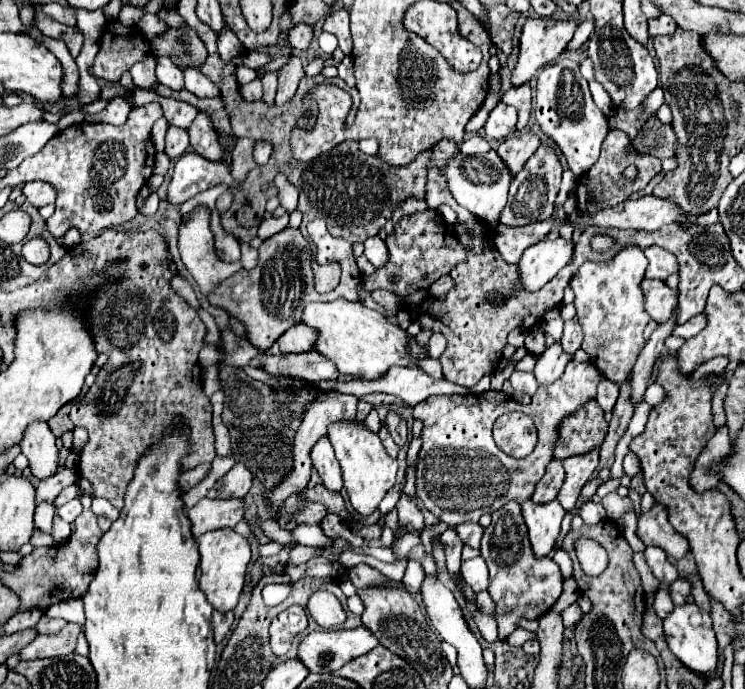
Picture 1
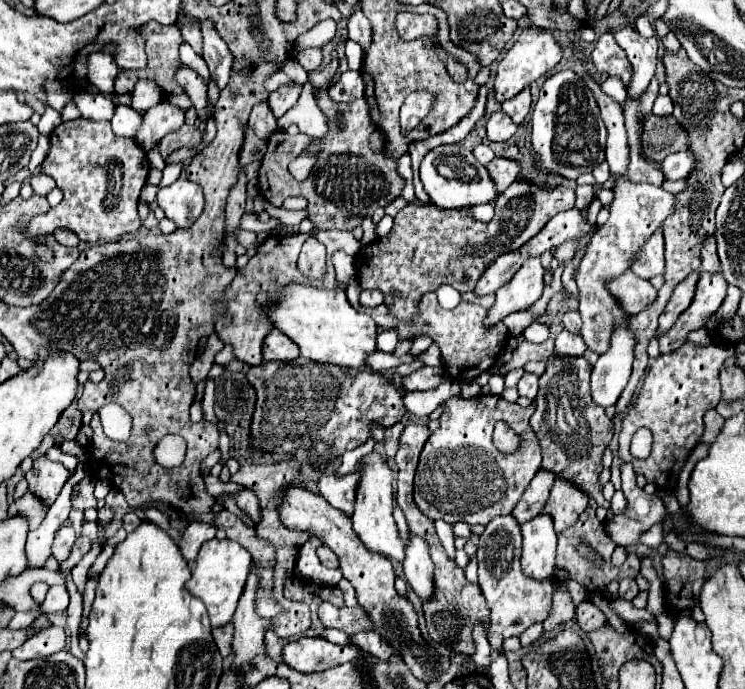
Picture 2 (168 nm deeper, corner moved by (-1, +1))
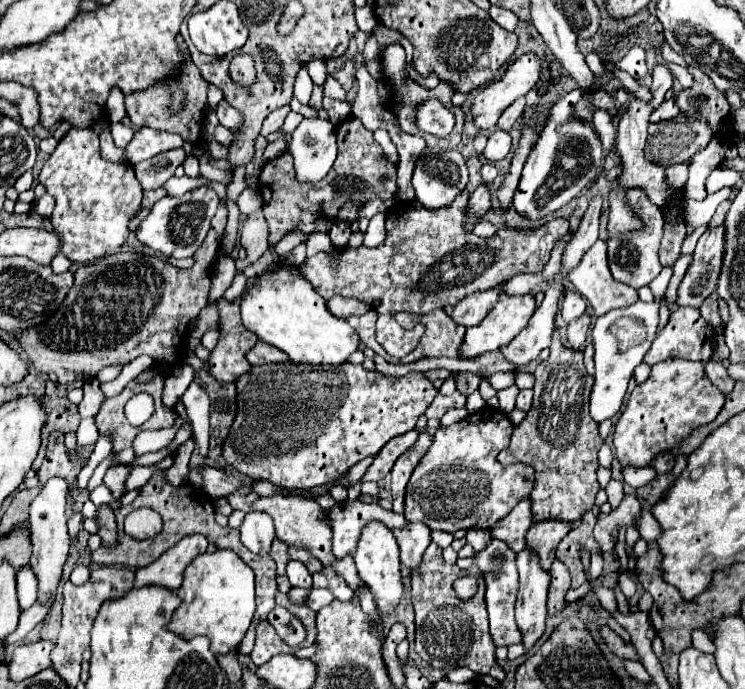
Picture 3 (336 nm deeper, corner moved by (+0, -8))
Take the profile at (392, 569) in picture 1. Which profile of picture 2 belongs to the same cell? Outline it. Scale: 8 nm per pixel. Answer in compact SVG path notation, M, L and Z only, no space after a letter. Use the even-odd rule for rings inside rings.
M379 452L367 454L359 468L355 470L359 474L359 490L355 496L355 510L353 510L353 530L357 536L365 542L365 546L373 552L379 552L383 556L401 560L403 558L403 542L397 532L397 524L393 520L393 472L387 464L387 460Z

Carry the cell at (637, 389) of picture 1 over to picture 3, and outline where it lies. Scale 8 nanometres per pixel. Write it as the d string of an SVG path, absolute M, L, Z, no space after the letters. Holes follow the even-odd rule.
M718 225L714 229L708 229L698 239L694 259L678 289L678 299L676 299L678 305L700 307L704 299L716 291L718 275L722 269L724 235L726 235L726 227Z

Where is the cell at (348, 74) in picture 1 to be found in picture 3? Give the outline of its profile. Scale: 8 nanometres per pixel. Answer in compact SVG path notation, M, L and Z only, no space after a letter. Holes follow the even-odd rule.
M324 97L324 111L330 115L330 121L334 125L338 125L338 123L342 123L350 117L352 105L348 101L336 101L336 99L330 99L330 97Z

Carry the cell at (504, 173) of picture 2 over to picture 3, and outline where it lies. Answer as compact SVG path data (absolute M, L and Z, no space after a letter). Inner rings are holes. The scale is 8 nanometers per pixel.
M480 185L468 199L466 205L466 219L464 219L464 229L472 231L474 225L482 219L482 215L490 209L490 193L486 189L486 185Z

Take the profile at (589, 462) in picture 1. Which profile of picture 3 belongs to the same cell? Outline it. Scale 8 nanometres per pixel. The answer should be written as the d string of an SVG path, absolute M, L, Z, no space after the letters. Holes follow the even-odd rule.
M542 521L534 523L526 533L526 547L534 549L534 553L540 557L540 567L544 571L550 569L552 561L556 559L556 547L560 539L570 531L570 523L562 521Z

